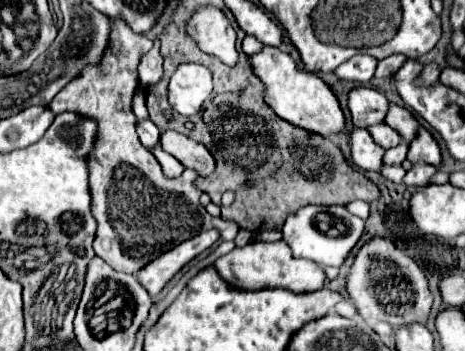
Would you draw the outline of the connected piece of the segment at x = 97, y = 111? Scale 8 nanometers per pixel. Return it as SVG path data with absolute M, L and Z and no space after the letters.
M122 19L112 21L110 45L102 65L86 67L80 77L66 85L50 103L56 115L76 111L98 121L98 147L90 155L92 215L98 221L94 251L110 267L130 275L136 275L150 261L200 231L216 227L226 241L232 241L238 231L234 223L208 215L200 205L202 191L196 187L198 173L190 169L178 179L166 179L156 157L142 147L136 135L132 99L138 93L138 63L150 49L152 41L146 35L132 33Z

